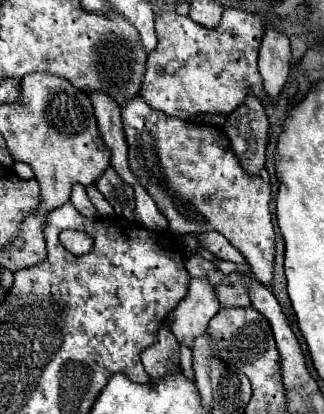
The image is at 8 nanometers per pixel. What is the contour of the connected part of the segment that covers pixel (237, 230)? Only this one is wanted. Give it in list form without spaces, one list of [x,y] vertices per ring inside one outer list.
[[[140,96],[126,102],[122,108],[122,122],[128,140],[130,168],[138,176],[146,192],[156,200],[162,216],[166,216],[172,234],[200,234],[216,230],[236,246],[248,260],[256,280],[266,280],[272,286],[274,278],[274,228],[270,220],[270,186],[260,176],[250,176],[240,166],[228,136],[208,124],[192,124],[188,120],[170,118],[164,112],[152,110]]]

